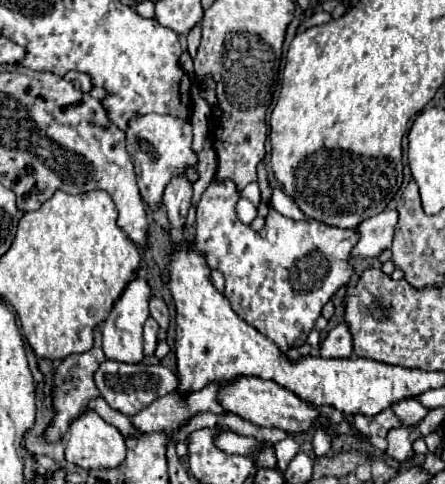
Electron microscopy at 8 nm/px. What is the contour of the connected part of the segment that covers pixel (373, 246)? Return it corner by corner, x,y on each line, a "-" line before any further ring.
386,209
374,217
364,219
364,223
356,227
358,243
352,247
352,257
354,259
378,257
382,251
390,249
396,221
398,221
398,213
394,209

